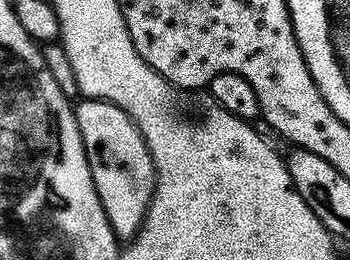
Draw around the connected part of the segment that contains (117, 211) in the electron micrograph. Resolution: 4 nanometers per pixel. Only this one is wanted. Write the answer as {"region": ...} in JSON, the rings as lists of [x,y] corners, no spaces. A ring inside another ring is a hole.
{"region":[[[86,98],[78,103],[74,105],[77,130],[81,130],[81,142],[85,146],[85,158],[89,162],[97,198],[101,198],[101,206],[116,237],[130,242],[143,223],[143,215],[147,213],[155,189],[155,167],[149,146],[121,106],[110,104],[108,100]]]}

